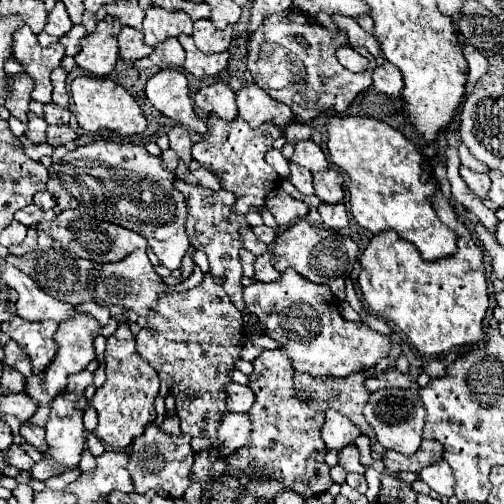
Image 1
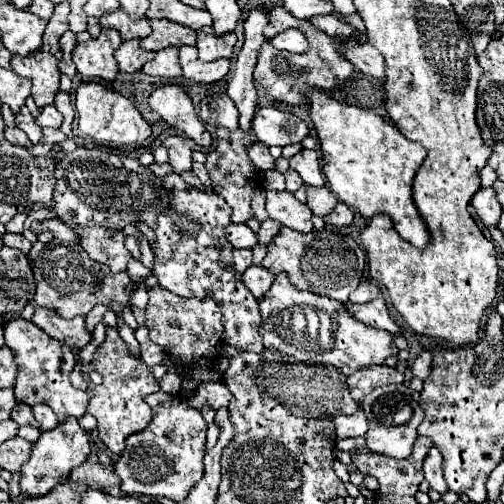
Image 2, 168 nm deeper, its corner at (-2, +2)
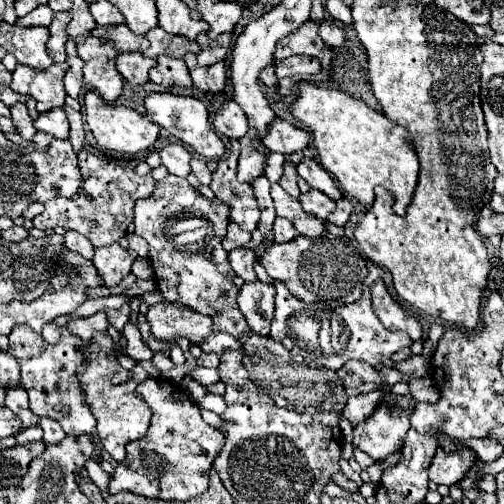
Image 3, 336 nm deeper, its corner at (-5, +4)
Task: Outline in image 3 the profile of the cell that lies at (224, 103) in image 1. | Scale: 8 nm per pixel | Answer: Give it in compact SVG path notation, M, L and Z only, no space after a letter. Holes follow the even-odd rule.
M231 99L213 115L213 127L225 137L241 139L247 133L247 117L243 109Z

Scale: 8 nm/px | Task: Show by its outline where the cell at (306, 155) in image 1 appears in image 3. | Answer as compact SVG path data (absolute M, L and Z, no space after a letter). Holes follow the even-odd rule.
M303 157L303 161L297 165L297 173L301 179L305 179L309 183L309 187L323 191L327 197L331 197L333 201L341 199L343 193L337 189L337 185L333 183L331 175L315 161L309 157Z

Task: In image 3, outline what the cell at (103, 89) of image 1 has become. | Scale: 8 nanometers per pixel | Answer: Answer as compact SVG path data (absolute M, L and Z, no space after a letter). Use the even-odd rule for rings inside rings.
M89 91L85 95L85 119L87 119L87 127L93 133L95 141L99 147L103 149L113 149L119 153L139 153L149 149L157 135L159 135L159 125L149 121L145 115L129 109L129 107L119 107L119 105L111 105L107 103L101 95L97 95L95 91Z

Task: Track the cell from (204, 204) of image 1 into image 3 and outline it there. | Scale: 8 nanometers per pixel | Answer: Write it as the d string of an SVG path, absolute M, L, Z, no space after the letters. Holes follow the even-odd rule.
M167 175L157 181L149 199L135 203L135 233L149 243L149 261L155 269L155 281L161 295L169 301L181 301L191 309L213 317L213 331L223 331L233 337L249 333L245 315L237 305L239 287L233 283L229 253L221 241L229 225L231 207L217 199L207 199L197 193L187 179Z

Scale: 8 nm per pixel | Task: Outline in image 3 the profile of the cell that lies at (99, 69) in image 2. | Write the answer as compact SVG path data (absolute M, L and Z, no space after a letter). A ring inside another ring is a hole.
M87 37L85 43L77 45L77 55L85 61L85 83L95 89L105 101L113 103L123 87L123 77L115 67L117 49L113 41L99 41L97 37Z

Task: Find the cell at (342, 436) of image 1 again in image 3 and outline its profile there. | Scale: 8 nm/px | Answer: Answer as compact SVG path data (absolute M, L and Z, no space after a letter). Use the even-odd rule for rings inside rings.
M381 391L349 397L345 409L341 411L341 417L345 417L353 427L357 427L357 423L365 421L365 417L373 413L373 409L377 407L377 401L381 401Z

